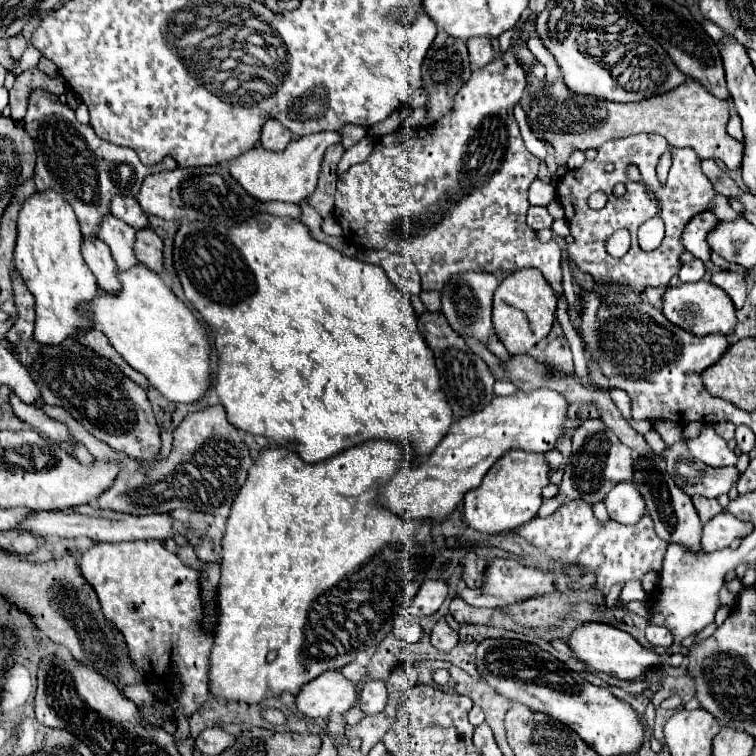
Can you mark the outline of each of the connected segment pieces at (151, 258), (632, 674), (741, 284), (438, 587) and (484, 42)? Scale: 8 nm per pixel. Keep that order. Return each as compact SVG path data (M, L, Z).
M142 228L136 232L134 254L140 264L162 274L162 240L150 228Z
M604 622L578 624L572 630L572 634L566 638L566 644L582 664L586 664L598 672L604 672L608 676L620 678L620 680L642 680L650 668L660 666L660 660L654 650L642 648L628 632L618 630Z
M722 270L722 272L712 276L712 284L722 288L732 298L736 308L742 308L742 304L746 300L746 280L744 280L744 276Z
M426 580L420 586L416 598L410 602L408 614L412 614L414 618L430 616L444 604L446 596L448 596L448 584L444 580Z
M470 38L466 46L468 46L470 62L474 68L482 68L494 60L494 48L490 44L490 38Z

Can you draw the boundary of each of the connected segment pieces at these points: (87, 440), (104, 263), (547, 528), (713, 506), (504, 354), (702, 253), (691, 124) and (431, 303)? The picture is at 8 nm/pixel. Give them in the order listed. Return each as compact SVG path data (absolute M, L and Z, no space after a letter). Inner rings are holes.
M40 401L38 408L42 408L50 418L65 422L76 442L84 445L96 459L120 462L120 472L114 484L98 498L98 504L104 510L126 512L134 516L146 516L152 512L190 510L228 518L230 506L246 480L248 468L252 466L250 452L244 440L240 438L238 428L234 428L226 420L222 404L208 406L204 410L188 414L182 420L182 424L174 430L174 446L170 456L166 460L152 462L152 470L142 468L138 460L126 458L125 454L114 451L96 439L63 408L49 406L43 401Z
M98 236L94 240L82 238L82 256L102 290L116 292L116 288L120 288L120 282L116 278L118 268L110 256L110 248L106 248L106 244Z
M574 500L560 506L554 514L546 518L532 518L522 528L512 532L514 538L526 540L530 546L540 550L544 556L552 556L558 568L576 566L596 574L596 590L606 598L614 584L628 584L632 580L642 580L648 572L662 572L664 552L668 542L658 538L654 532L654 522L646 514L638 524L618 524L614 520L598 520L592 514L590 504L584 500Z
M694 496L692 502L694 502L694 508L696 508L702 522L708 522L712 516L722 512L718 500L710 500L710 498L704 498L704 496Z
M493 334L488 340L488 349L496 355L500 361L507 362L509 360L508 351L504 345L498 340L496 334Z
M702 212L688 222L682 234L684 248L704 262L710 260L710 246L706 244L706 236L710 234L710 228L714 228L714 224L718 224L718 218L712 212Z
M562 78L550 88L548 96L534 98L530 102L528 122L532 132L540 140L552 142L556 148L556 164L566 166L572 148L588 150L600 148L610 138L624 138L638 132L656 132L662 134L676 148L694 148L696 154L704 158L718 158L730 170L738 170L742 166L744 144L728 136L726 124L730 120L730 104L732 100L718 100L714 94L706 92L702 84L696 80L686 80L678 88L636 102L636 104L614 104L606 100L596 100L592 96L576 96L568 92Z
M422 292L420 294L420 300L424 302L424 306L426 306L426 310L430 310L430 312L440 312L442 308L442 294L440 292Z

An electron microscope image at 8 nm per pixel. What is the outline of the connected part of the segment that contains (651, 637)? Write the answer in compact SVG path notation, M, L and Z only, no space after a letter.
M648 626L646 628L646 640L652 646L662 646L662 648L668 648L672 644L670 632L666 628L660 628L660 626Z

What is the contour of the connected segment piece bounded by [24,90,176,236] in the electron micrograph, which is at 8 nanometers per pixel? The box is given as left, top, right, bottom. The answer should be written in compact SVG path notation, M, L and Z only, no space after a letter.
M46 90L32 92L28 114L24 116L24 130L36 144L36 188L52 188L56 192L62 192L62 196L74 208L84 236L98 234L98 224L102 216L110 212L110 200L114 194L136 196L142 180L148 174L176 168L176 160L172 156L164 156L162 162L146 166L138 160L138 154L134 150L98 138L92 126L80 124L74 116L74 110L70 110L66 104L60 104L58 96Z

